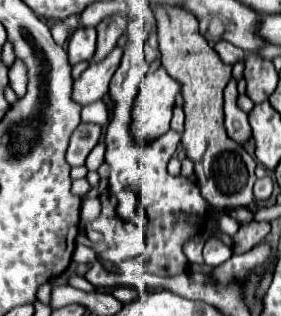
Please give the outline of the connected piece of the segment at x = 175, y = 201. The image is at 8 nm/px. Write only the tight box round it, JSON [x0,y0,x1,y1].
[106,18,210,276]

